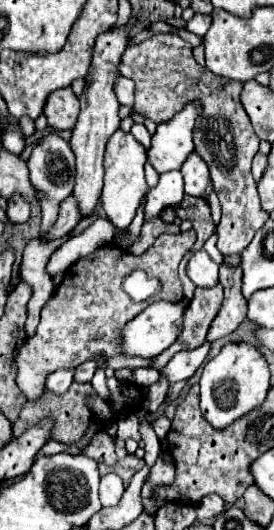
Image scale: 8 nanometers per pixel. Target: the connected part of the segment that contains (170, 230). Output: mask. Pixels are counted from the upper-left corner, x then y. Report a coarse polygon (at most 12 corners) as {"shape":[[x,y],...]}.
{"shape":[[159,218],[143,224],[143,234],[131,246],[143,254],[161,234],[179,234],[177,224],[163,224]]}

